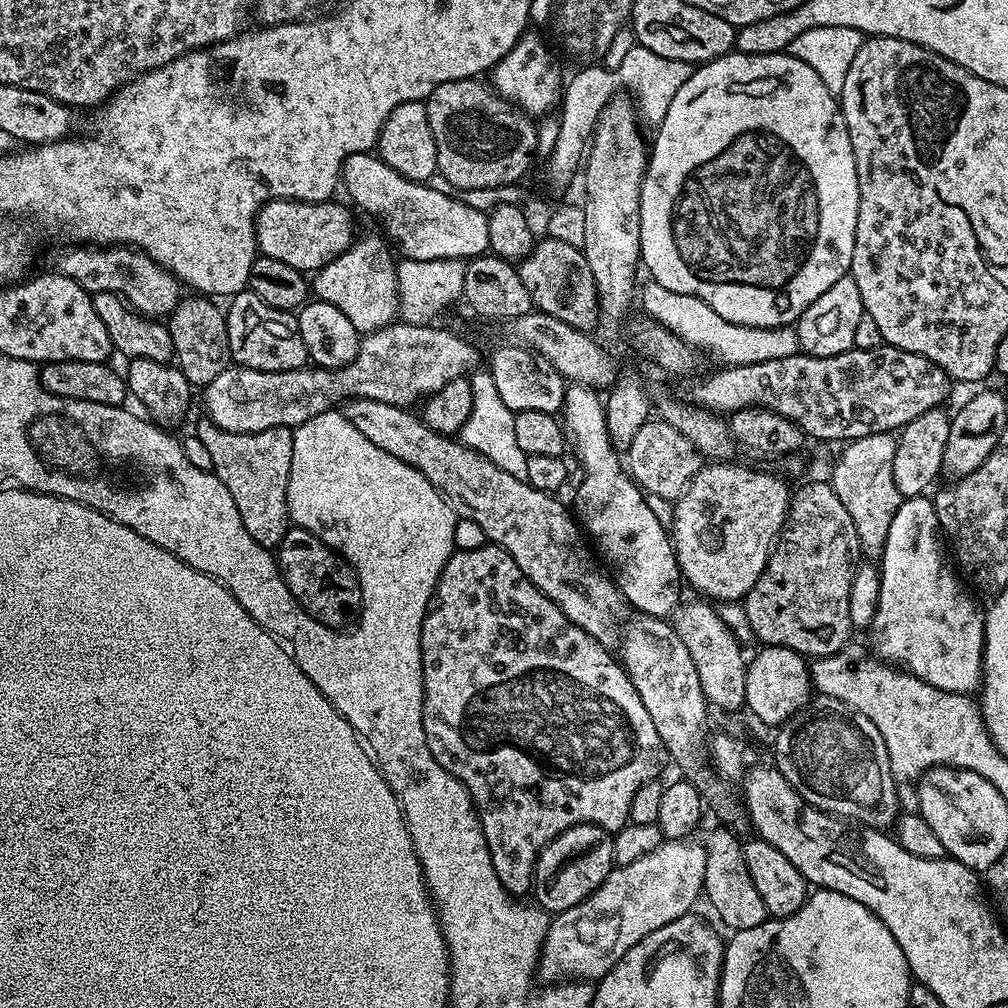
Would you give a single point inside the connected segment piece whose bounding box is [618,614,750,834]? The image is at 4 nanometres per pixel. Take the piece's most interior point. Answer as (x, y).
(659, 666)

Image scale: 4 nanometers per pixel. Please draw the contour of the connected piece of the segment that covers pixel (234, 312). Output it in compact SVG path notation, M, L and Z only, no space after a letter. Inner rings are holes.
M237 292L227 305L228 325L226 334L230 334L230 354L232 364L250 370L294 371L309 363L306 342L302 342L300 321L291 312L283 312L274 306L266 306L258 294Z

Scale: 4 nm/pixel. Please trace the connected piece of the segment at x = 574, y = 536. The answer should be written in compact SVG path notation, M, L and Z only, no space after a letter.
M357 396L343 401L342 404L342 413L347 422L352 422L359 433L364 434L379 449L386 450L388 454L394 455L395 458L421 471L440 491L441 496L447 500L457 517L461 521L469 520L470 523L477 524L488 535L485 537L491 543L498 545L499 548L505 548L510 558L518 562L522 574L530 578L530 582L534 582L534 586L538 586L538 590L546 594L546 598L550 598L550 602L554 602L558 610L562 610L562 614L566 614L566 618L570 618L574 626L586 630L586 634L590 634L598 643L605 646L611 645L611 640L613 639L613 643L617 639L618 629L625 619L626 601L620 589L616 587L615 579L607 571L606 573L596 572L596 564L588 553L589 545L573 513L569 509L567 512L563 502L556 500L560 498L518 481L483 454L461 443L459 439L430 430L430 426L426 426L423 419L412 412L415 411L399 408L390 402L374 402L374 398L358 398Z

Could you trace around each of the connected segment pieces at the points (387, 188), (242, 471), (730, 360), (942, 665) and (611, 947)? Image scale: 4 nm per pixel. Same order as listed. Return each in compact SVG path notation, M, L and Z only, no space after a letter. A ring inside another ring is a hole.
M355 152L341 164L341 183L351 200L364 212L378 220L395 251L403 258L414 261L436 259L469 260L483 255L489 249L488 214L460 200L452 198L447 191L430 188L427 183L398 174L384 160L370 152Z
M208 418L201 419L196 424L194 436L201 440L207 453L210 454L211 471L224 483L226 490L230 490L234 506L238 506L238 514L242 514L242 526L250 530L250 538L254 538L254 542L269 550L279 549L282 538L290 526L287 482L291 474L293 429L289 427L262 430L258 433L230 433L224 432Z
M655 282L643 285L642 296L648 304L652 304L651 319L670 330L682 342L686 342L694 349L709 348L723 365L757 364L770 362L778 358L790 358L800 352L800 343L795 327L783 328L755 328L754 326L738 326L734 322L726 322L722 314L714 314L702 298L694 298L690 294L674 294L674 290L666 290L666 286Z
M927 495L901 499L898 514L890 522L890 534L886 534L884 555L878 560L880 593L870 629L870 648L877 657L922 678L922 682L930 682L930 686L938 686L938 690L972 694L979 689L984 675L985 613L972 601L973 593L962 583L950 560L948 565L947 559L935 503Z
M681 838L679 840L665 840L659 844L654 850L650 850L650 854L646 854L642 858L638 858L638 862L630 862L613 867L612 873L602 882L602 886L596 891L591 892L586 899L578 902L578 906L570 906L570 910L555 913L549 919L548 929L546 930L546 938L540 947L540 962L538 965L539 979L548 981L544 982L571 982L573 980L587 980L589 982L599 981L601 976L606 975L613 966L622 958L622 954L626 954L626 950L630 950L630 946L634 946L638 942L642 942L642 938L646 938L646 934L654 934L654 930L662 930L662 926L666 926L666 922L674 922L674 918L682 918L689 915L693 911L692 908L696 904L696 899L701 899L704 891L704 875L706 874L706 854L704 853L703 843L696 844L692 838Z

